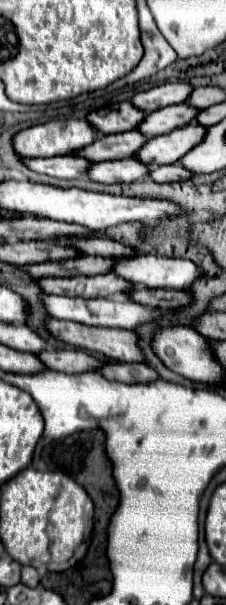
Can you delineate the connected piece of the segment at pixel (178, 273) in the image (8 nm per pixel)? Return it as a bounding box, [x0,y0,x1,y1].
[117,254,203,288]

